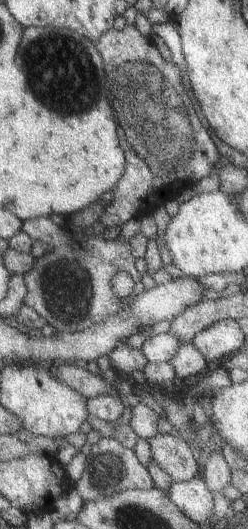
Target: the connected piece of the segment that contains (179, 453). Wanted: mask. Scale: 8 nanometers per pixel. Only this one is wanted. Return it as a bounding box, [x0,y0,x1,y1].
[147,432,199,482]

